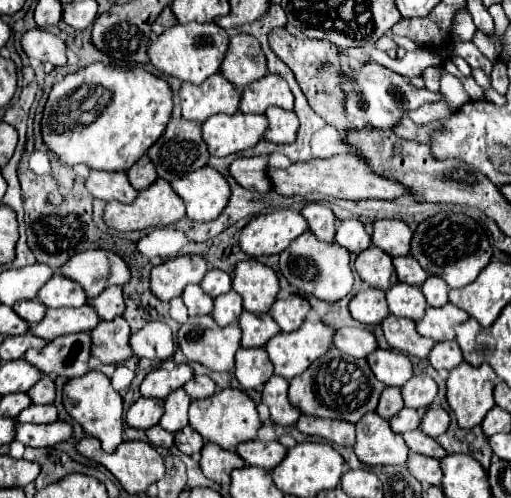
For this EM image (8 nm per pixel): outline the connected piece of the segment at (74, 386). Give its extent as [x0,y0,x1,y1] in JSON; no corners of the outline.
[62,371,122,453]

